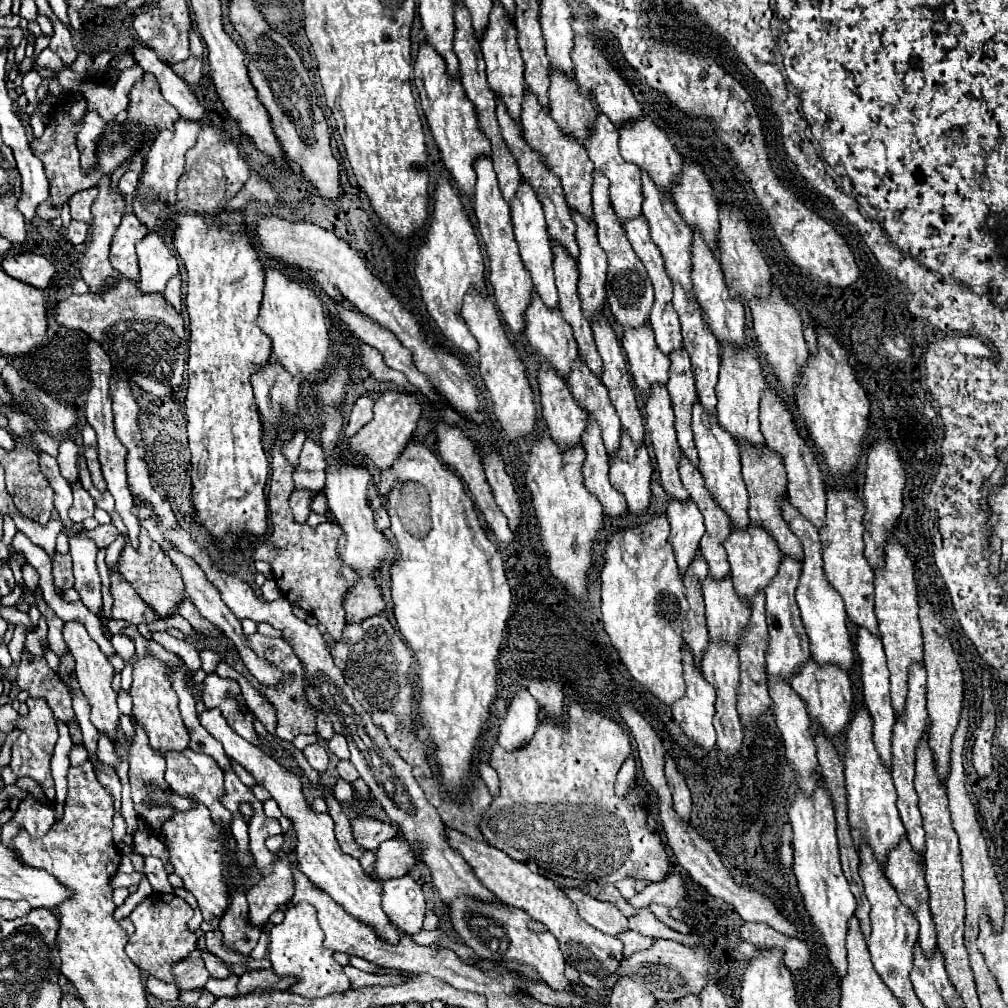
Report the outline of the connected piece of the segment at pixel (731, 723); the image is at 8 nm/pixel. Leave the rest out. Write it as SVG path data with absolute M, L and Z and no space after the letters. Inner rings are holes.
M710 643L708 655L704 657L702 673L704 673L706 681L716 689L714 727L716 727L716 735L718 735L718 749L722 753L734 757L740 753L740 747L742 747L742 725L740 725L738 713L736 713L736 695L738 695L738 687L740 687L740 663L738 663L738 653L734 651L734 647Z

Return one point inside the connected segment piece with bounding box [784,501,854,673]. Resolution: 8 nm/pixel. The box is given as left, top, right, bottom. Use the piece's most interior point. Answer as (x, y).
(823, 615)

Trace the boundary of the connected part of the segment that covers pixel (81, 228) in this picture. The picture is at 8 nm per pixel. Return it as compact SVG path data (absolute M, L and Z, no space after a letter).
M72 221L70 227L68 227L68 239L70 239L74 245L84 243L86 231L88 231L88 225L86 225L86 223L82 223L82 221Z

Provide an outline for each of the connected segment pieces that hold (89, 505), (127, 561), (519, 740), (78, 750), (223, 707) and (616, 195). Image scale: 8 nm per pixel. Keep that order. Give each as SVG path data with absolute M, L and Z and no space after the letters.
M78 483L72 487L72 491L74 491L74 503L70 507L70 519L74 523L82 523L84 519L92 517L92 513L94 513L94 499Z
M142 529L140 533L140 547L132 549L128 543L120 555L116 571L136 589L136 593L142 597L142 601L154 609L154 613L160 619L170 619L178 605L182 603L182 591L180 591L180 575L176 575L176 569L172 563L168 563L168 557L160 551L160 545L154 543L148 533Z
M522 689L508 705L508 713L500 723L500 735L498 745L506 751L516 751L524 747L528 741L532 741L536 729L538 729L538 707L532 695Z
M72 745L68 757L70 757L70 765L80 765L80 763L84 763L88 759L88 753L86 753L86 749L82 745Z
M210 673L204 679L204 691L202 691L202 701L206 709L218 707L226 721L230 723L230 727L244 737L246 741L250 741L252 745L260 745L260 735L254 729L254 713L246 707L246 701L242 697L240 685L234 679L224 679L216 673Z
M604 115L596 117L596 131L592 139L588 139L586 151L590 155L590 161L594 163L594 171L602 173L610 181L610 189L608 189L610 203L618 221L624 225L626 221L640 217L642 215L642 173L636 165L622 159L620 149L618 149L618 131L616 127L612 127L610 119L604 119Z

